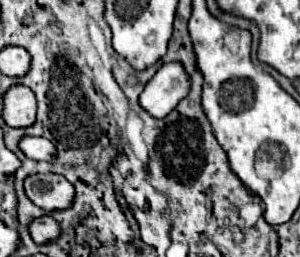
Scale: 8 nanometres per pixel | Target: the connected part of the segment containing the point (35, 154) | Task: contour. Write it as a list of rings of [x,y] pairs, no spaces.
[[[26,137],[20,143],[24,155],[34,161],[54,161],[56,159],[56,147],[48,139],[42,137]]]

